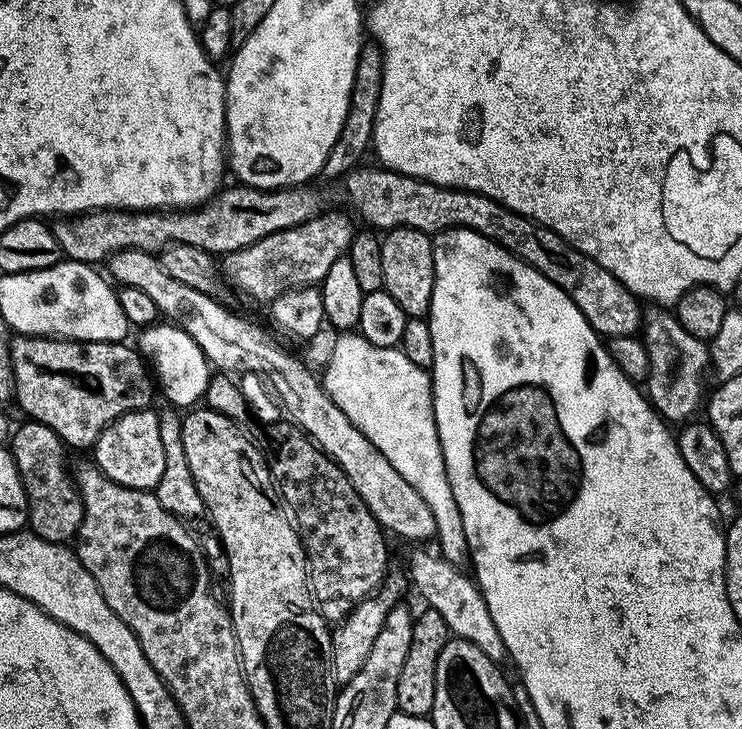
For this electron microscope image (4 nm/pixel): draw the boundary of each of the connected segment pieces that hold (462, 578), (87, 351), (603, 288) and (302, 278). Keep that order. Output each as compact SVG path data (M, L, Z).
M416 552L408 560L406 575L411 587L420 591L420 596L427 607L438 610L442 614L442 622L446 622L449 633L455 639L474 642L486 658L500 662L505 659L502 634L498 634L498 626L494 626L494 618L490 618L490 610L484 601L475 579L468 576L457 565L445 560L443 555L432 552Z
M17 335L10 344L12 349L12 369L14 370L14 378L16 379L15 403L20 403L21 410L25 412L23 414L25 417L42 422L46 426L50 426L50 430L57 432L59 436L64 439L64 443L69 449L91 449L93 445L95 445L96 439L100 437L100 432L106 425L112 424L117 418L124 416L128 412L138 412L147 409L149 405L151 405L148 403L152 400L154 380L150 375L149 365L145 363L135 347L127 348L128 346L129 345L124 342L118 344L103 344L102 342L94 342L93 340L81 342L79 340L61 340L59 338L37 338L34 336Z
M383 166L368 167L353 168L342 178L344 200L349 204L347 207L368 223L365 225L376 230L409 228L429 234L445 232L451 228L474 230L490 238L495 244L500 244L519 260L534 266L538 274L550 278L550 282L561 288L570 302L574 302L574 306L582 310L586 322L590 322L590 326L600 337L636 336L641 331L642 304L637 296L625 284L618 282L618 278L614 278L610 270L598 266L594 258L570 246L570 242L566 242L566 238L562 238L554 230L494 202L494 198L486 194L438 186L413 176L392 172Z
M347 211L344 212L323 212L302 226L270 234L254 242L254 246L227 253L223 257L224 262L222 260L223 279L231 287L233 284L238 291L245 292L250 299L264 302L271 302L289 288L319 285L326 278L326 270L330 270L330 266L334 266L334 262L347 253L352 241L353 217Z

